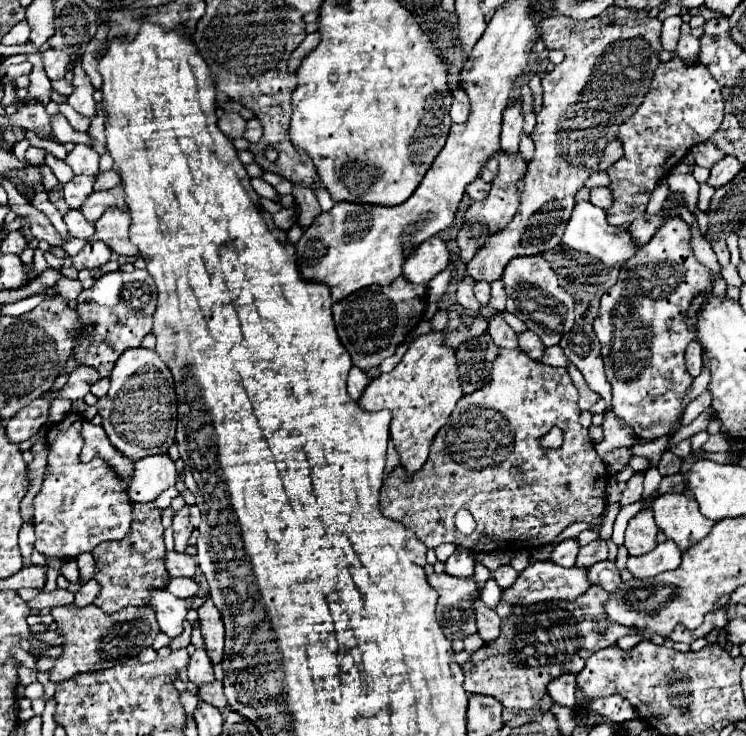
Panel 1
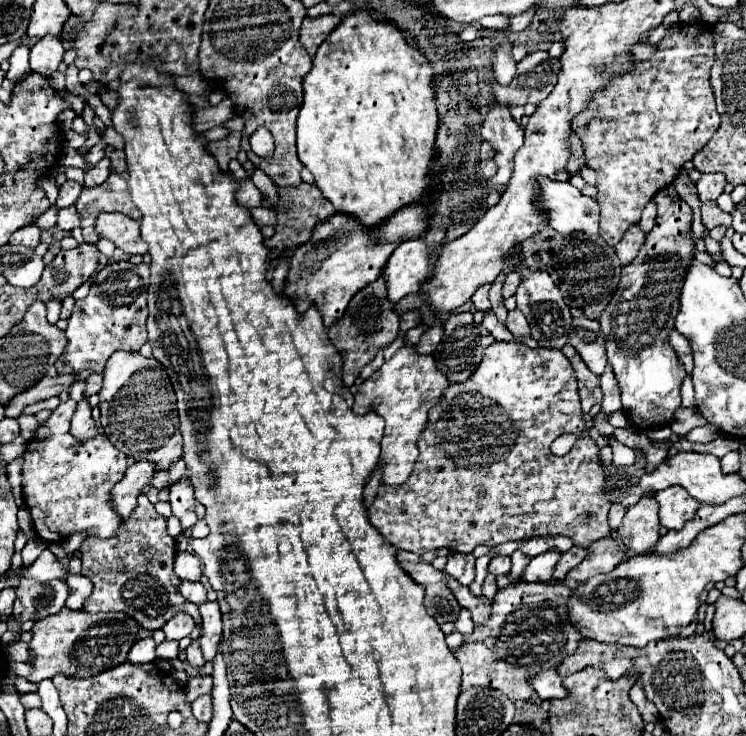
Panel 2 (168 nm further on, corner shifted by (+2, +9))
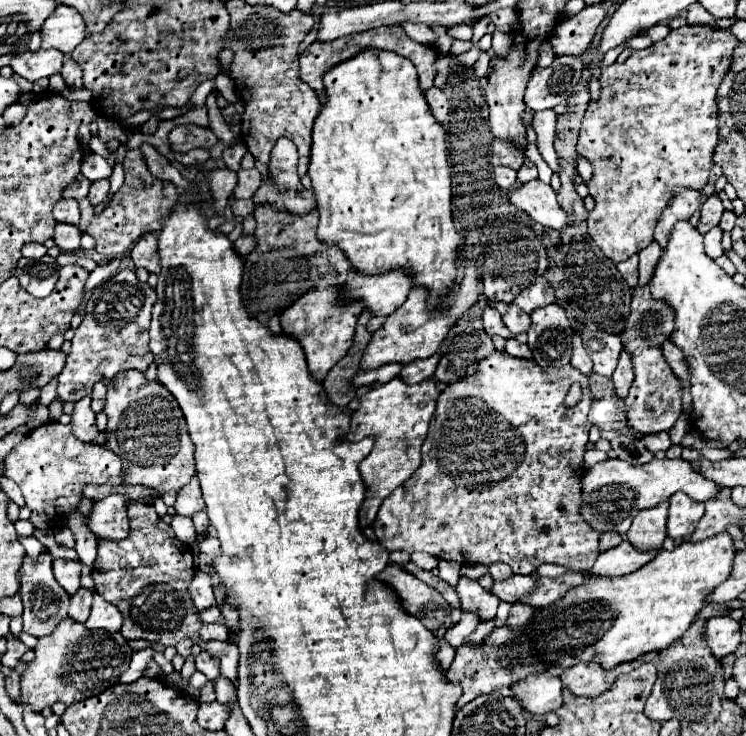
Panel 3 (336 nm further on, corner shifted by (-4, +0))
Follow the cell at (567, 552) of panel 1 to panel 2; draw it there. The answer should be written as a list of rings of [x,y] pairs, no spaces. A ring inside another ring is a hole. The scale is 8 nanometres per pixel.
[[[548,550],[548,552],[532,558],[528,562],[528,566],[524,568],[520,580],[522,582],[548,582],[552,578],[552,570],[554,570],[558,558],[560,558],[558,550]]]

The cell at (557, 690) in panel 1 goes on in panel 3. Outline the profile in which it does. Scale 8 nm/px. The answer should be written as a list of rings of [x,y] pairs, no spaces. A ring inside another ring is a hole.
[[[552,673],[528,675],[526,679],[514,681],[512,689],[514,689],[514,697],[530,713],[546,715],[550,711],[558,711],[562,705],[560,677]]]

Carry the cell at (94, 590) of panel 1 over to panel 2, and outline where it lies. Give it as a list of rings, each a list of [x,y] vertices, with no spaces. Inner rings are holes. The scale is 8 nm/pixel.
[[[68,574],[66,584],[70,588],[70,596],[66,600],[66,608],[82,610],[84,600],[92,594],[92,582],[84,574]]]

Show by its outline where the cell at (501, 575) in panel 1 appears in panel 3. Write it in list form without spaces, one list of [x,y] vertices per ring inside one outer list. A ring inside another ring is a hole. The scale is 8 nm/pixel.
[[[494,563],[490,565],[490,575],[494,581],[502,581],[502,579],[510,579],[514,573],[510,571],[510,567],[506,567],[506,563]]]

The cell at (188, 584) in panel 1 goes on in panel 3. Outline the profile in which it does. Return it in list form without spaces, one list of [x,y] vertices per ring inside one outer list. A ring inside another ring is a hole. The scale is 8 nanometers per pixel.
[[[208,607],[206,611],[198,611],[198,615],[204,623],[222,623],[222,613],[218,607]]]

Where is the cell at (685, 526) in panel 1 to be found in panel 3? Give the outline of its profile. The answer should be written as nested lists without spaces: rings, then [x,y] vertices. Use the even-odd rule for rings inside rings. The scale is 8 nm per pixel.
[[[674,493],[668,507],[668,535],[672,539],[682,539],[694,533],[698,521],[704,515],[704,503],[692,501],[684,493]]]

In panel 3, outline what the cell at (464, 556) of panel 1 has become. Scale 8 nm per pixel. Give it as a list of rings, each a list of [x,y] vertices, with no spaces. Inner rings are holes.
[[[460,577],[458,585],[456,585],[456,593],[460,597],[462,609],[476,611],[482,621],[496,617],[496,609],[498,609],[500,599],[494,599],[494,595],[490,595],[490,591],[486,591],[484,587],[480,587],[478,581],[468,579],[468,577]]]

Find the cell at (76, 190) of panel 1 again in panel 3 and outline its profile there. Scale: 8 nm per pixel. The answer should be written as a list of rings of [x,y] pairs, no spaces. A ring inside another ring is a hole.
[[[60,199],[60,201],[54,205],[54,219],[56,219],[58,223],[78,225],[78,223],[80,223],[78,201],[76,201],[76,199]]]

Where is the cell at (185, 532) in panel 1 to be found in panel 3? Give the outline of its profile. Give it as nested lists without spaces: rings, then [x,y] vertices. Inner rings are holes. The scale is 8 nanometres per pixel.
[[[192,477],[192,481],[178,491],[174,509],[176,509],[176,515],[182,515],[182,517],[194,517],[198,511],[204,511],[204,499],[200,493],[198,477]]]

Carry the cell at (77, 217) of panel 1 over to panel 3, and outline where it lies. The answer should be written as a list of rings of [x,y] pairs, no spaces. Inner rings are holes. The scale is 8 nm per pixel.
[[[58,223],[56,233],[54,233],[54,241],[62,251],[78,251],[80,249],[80,235],[82,233],[76,225]]]

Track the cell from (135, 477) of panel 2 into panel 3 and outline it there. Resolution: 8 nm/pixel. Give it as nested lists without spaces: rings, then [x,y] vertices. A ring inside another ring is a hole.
[[[112,493],[102,501],[96,501],[92,515],[88,517],[88,527],[98,539],[126,539],[130,533],[128,501],[122,493]]]

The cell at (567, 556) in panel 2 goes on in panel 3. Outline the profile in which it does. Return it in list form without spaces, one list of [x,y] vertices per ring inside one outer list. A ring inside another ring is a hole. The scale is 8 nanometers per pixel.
[[[568,571],[556,579],[550,579],[550,577],[540,577],[538,579],[538,587],[534,593],[526,595],[522,599],[522,603],[528,603],[530,607],[534,605],[534,609],[538,607],[546,607],[558,599],[562,599],[562,595],[566,595],[566,591],[578,587],[584,583],[584,573],[580,571]]]

